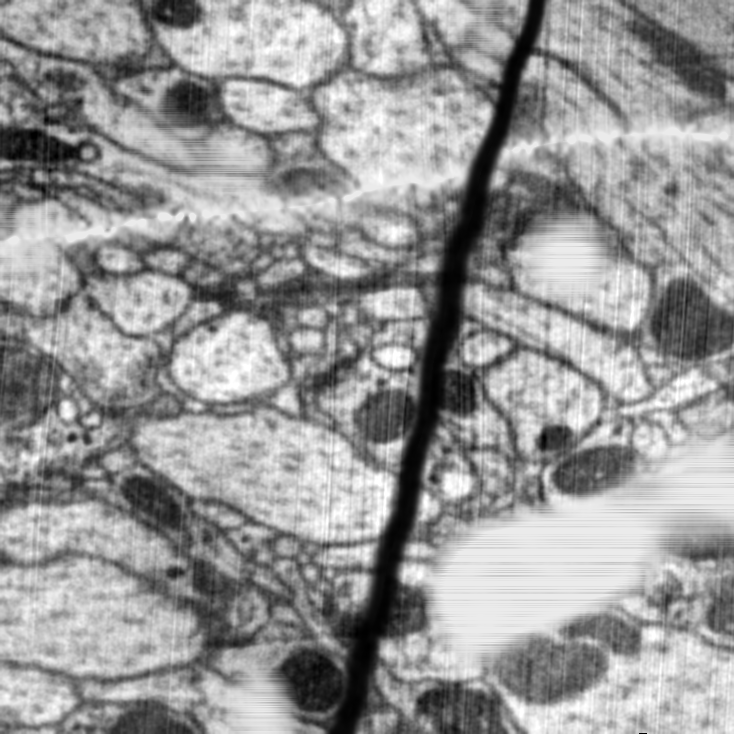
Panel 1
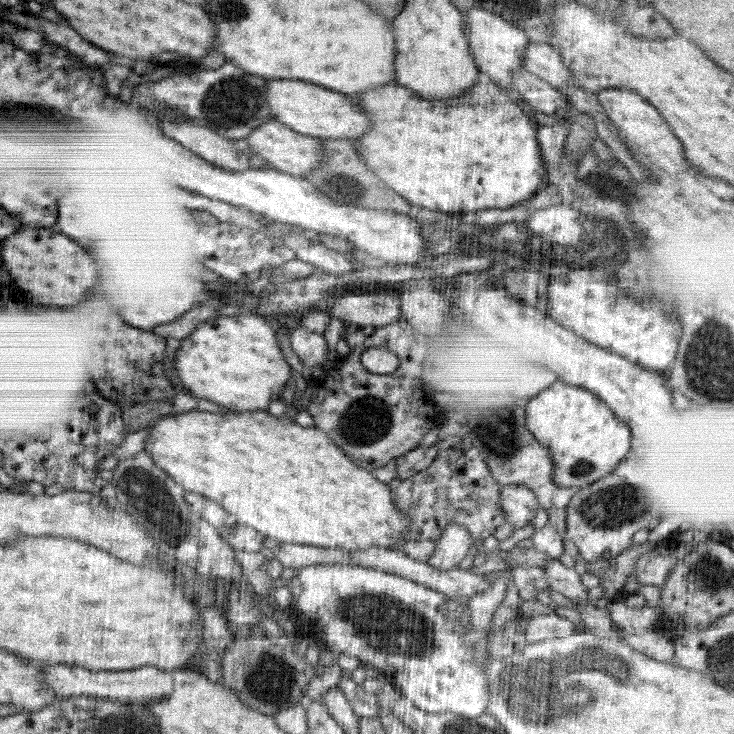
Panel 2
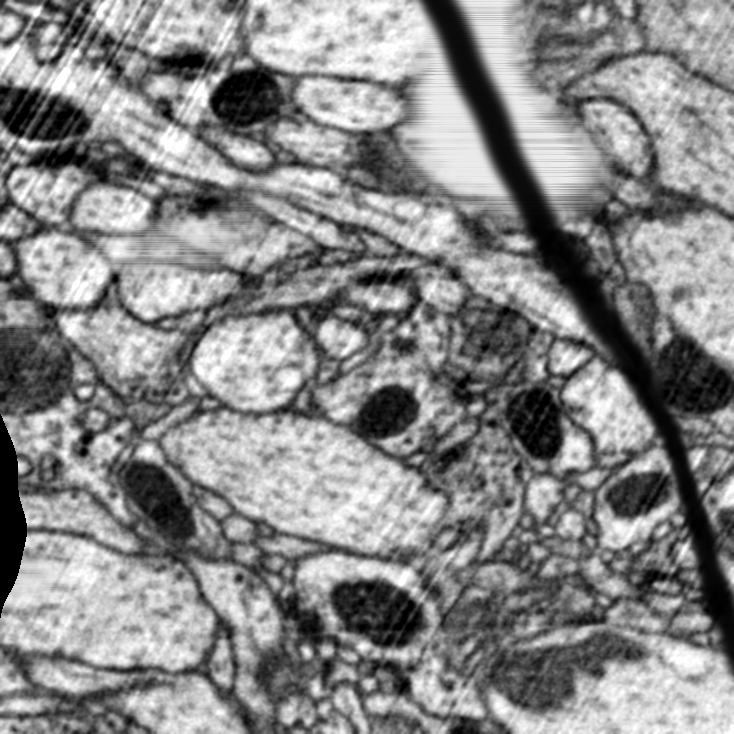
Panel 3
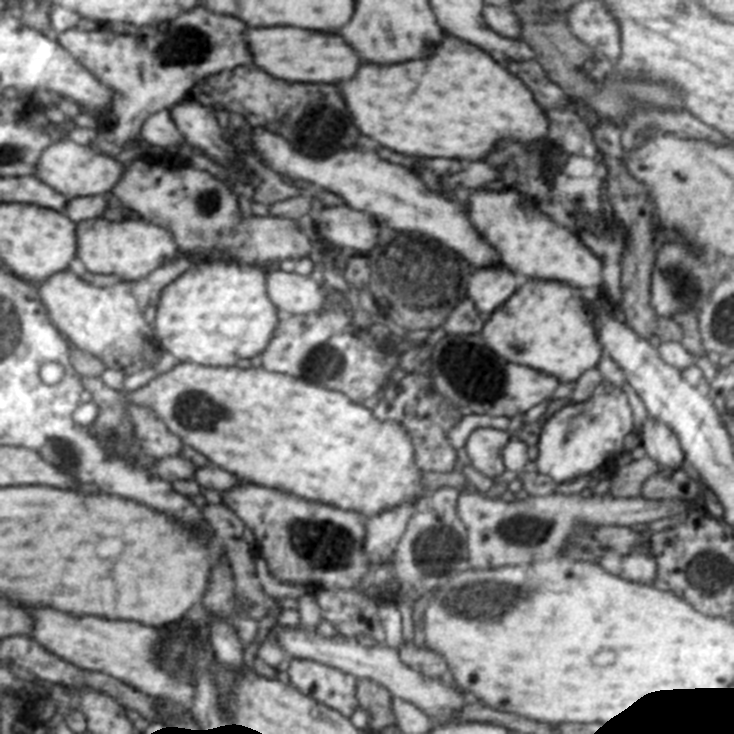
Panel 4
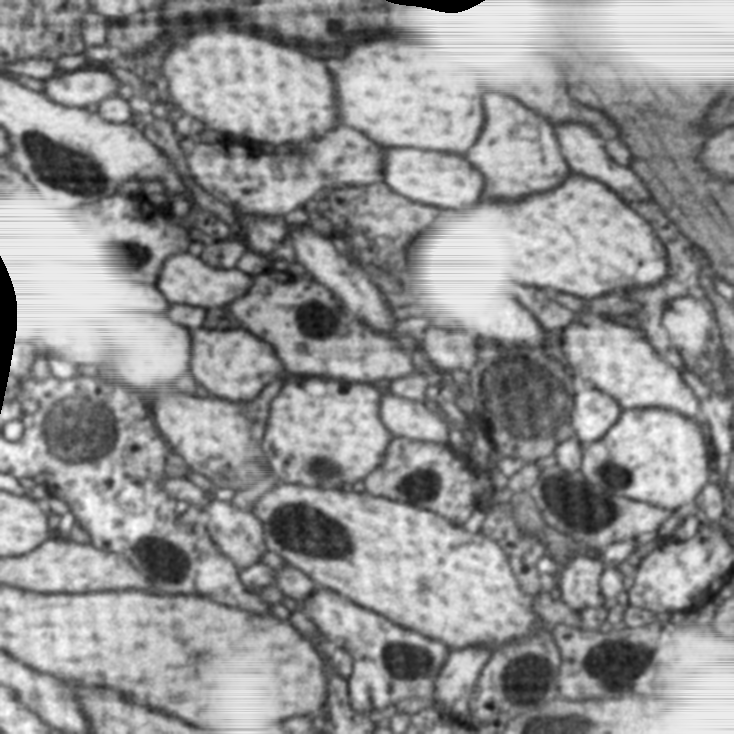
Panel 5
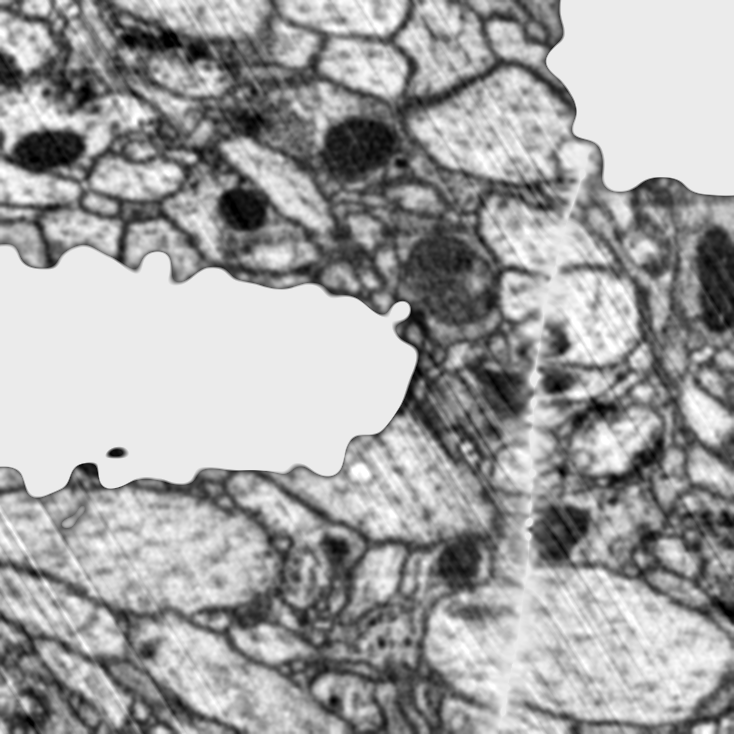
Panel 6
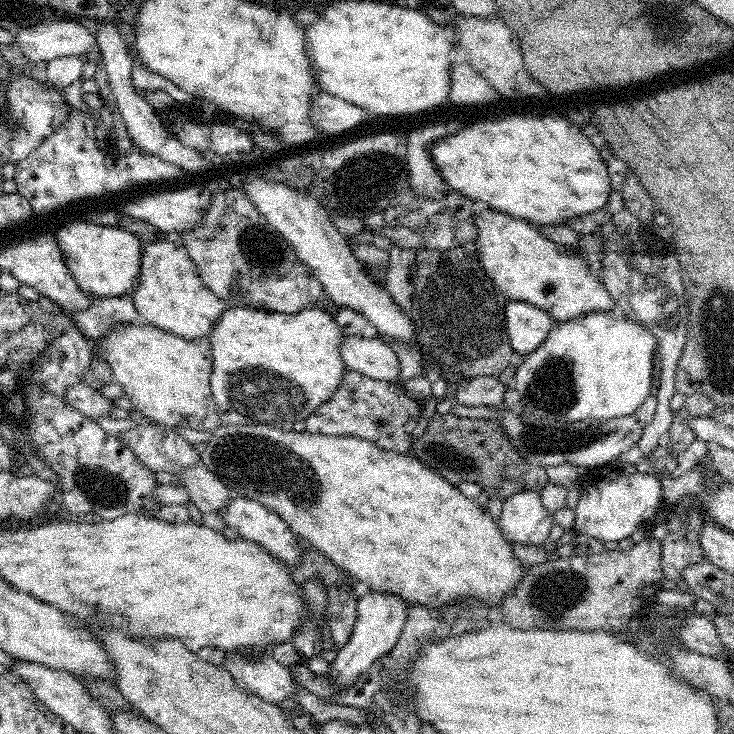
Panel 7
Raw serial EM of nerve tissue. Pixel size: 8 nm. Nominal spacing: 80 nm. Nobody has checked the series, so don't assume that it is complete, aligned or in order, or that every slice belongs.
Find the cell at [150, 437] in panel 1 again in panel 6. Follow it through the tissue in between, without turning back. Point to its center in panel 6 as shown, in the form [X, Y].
[387, 475]

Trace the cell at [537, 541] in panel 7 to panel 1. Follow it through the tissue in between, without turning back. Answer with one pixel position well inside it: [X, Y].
[494, 470]

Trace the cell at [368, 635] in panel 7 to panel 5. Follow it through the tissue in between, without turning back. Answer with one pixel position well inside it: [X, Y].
[456, 681]

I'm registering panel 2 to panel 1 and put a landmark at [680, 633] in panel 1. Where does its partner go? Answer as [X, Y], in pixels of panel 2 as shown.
[684, 674]

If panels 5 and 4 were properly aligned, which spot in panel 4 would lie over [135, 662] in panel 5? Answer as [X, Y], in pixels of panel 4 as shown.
[46, 555]

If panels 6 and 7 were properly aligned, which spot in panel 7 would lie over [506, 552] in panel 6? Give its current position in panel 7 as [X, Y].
[510, 601]

